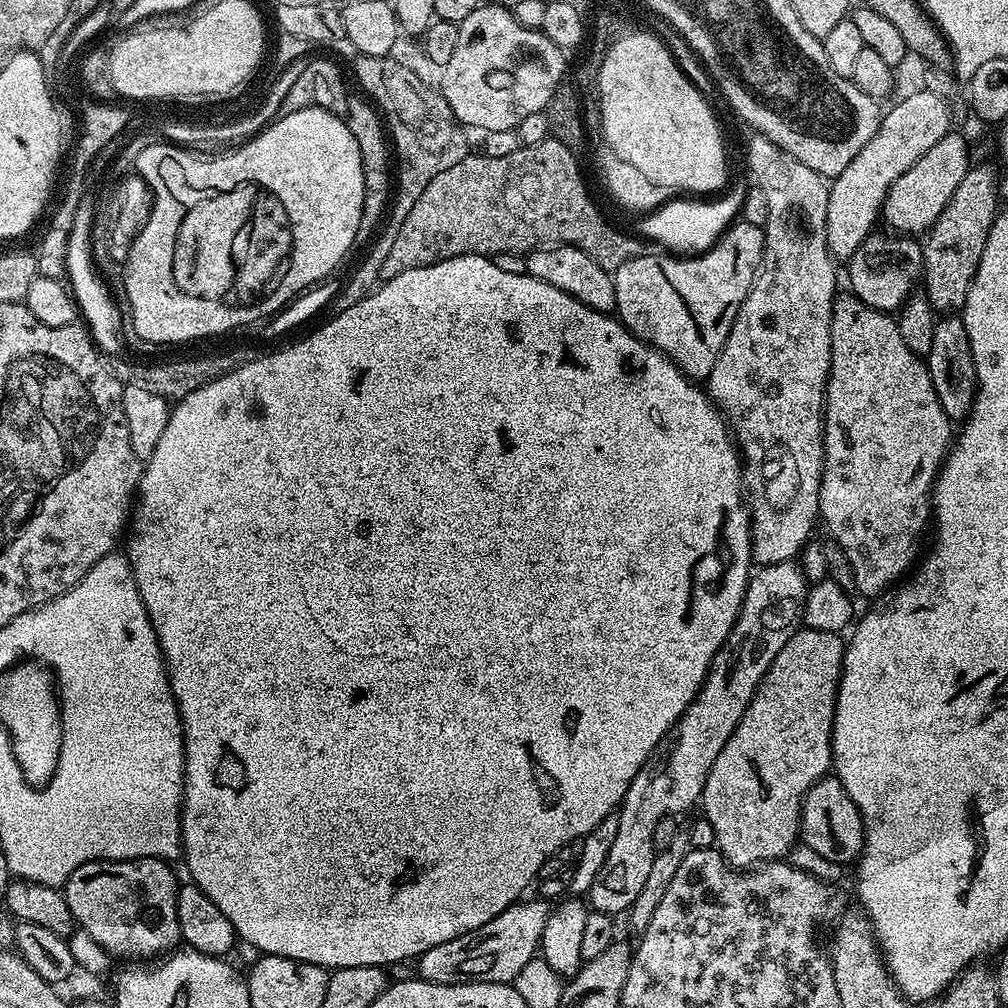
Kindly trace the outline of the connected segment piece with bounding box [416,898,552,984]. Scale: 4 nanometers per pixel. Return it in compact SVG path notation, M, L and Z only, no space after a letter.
M528 899L516 901L470 934L460 935L424 952L416 962L419 977L435 984L463 984L470 981L494 981L495 984L501 984L515 981L522 967L535 959L543 927L552 909L547 899Z

